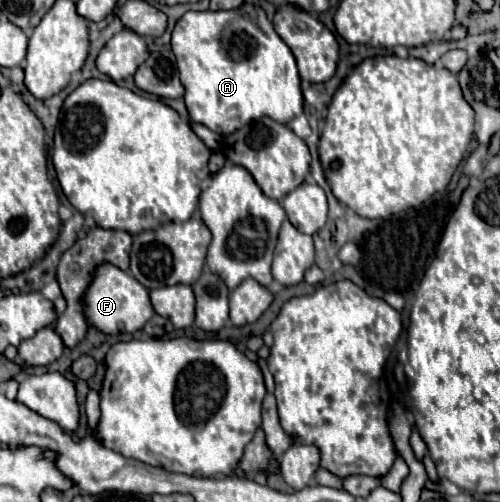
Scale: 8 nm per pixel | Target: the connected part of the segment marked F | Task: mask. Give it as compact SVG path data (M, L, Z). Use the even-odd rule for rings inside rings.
M99 264L93 270L93 280L85 290L85 318L91 326L95 326L107 336L133 334L141 330L153 314L155 310L149 302L147 288L141 286L129 272L123 272L113 264Z

